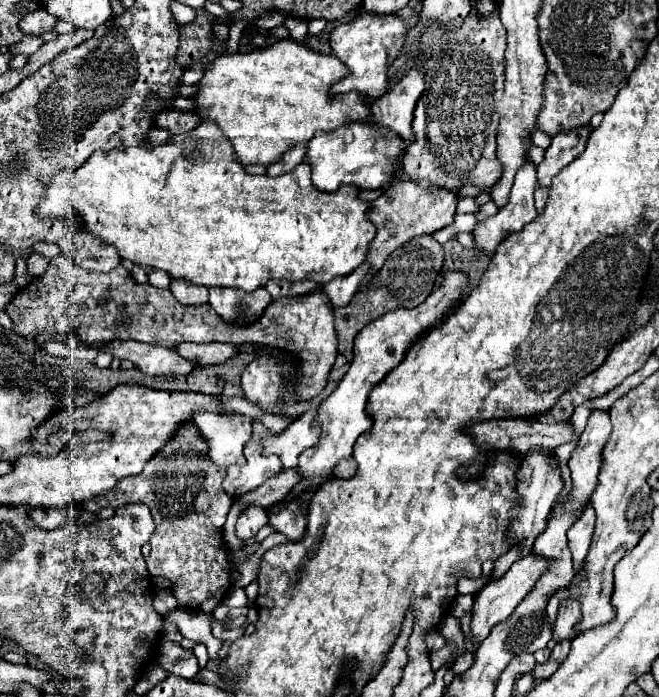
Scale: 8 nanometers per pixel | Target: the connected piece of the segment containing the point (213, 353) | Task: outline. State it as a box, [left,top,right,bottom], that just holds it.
[178,343,236,365]

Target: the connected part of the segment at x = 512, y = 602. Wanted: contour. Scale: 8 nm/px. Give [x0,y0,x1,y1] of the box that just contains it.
[470,555,550,647]

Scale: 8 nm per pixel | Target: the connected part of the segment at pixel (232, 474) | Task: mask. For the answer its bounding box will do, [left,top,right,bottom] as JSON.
[222,421,282,499]

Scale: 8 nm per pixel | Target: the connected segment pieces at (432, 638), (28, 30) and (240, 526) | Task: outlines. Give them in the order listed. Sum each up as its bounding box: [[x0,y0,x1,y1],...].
[[426,631,446,653],[20,9,58,35],[236,507,268,541]]

